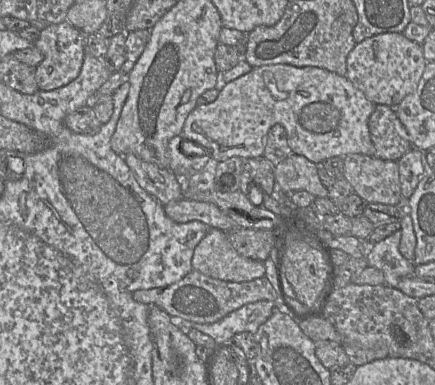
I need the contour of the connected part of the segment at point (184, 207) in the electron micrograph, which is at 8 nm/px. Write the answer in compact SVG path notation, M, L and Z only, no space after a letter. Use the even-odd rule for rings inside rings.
M188 200L171 201L164 205L166 215L177 223L201 221L207 226L229 232L237 228L237 224L213 203Z

